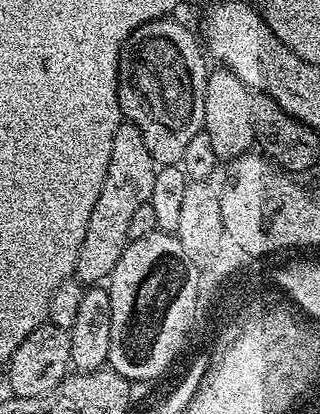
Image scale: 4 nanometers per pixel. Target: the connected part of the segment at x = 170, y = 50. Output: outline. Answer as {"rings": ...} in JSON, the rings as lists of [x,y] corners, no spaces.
{"rings":[[[172,17],[150,19],[138,25],[120,45],[116,73],[118,111],[144,138],[153,160],[160,165],[179,164],[186,141],[194,132],[192,114],[196,95],[192,92],[192,58],[198,51],[193,35]]]}

